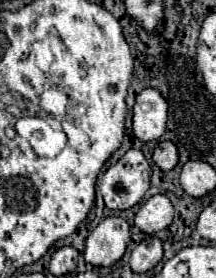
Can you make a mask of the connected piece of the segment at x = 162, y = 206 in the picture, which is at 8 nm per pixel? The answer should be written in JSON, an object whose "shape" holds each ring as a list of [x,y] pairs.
{"shape":[[[153,195],[139,207],[135,215],[135,227],[147,235],[167,229],[171,221],[173,221],[173,205],[165,195]]]}

